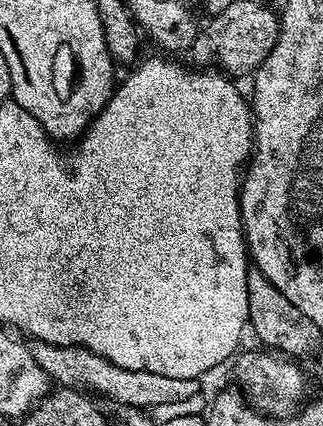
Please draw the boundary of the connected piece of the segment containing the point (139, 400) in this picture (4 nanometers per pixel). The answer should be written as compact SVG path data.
M34 342L29 345L29 349L32 358L46 371L55 385L89 390L91 393L99 392L97 394L99 397L119 400L122 404L130 404L134 408L151 410L150 408L162 408L165 404L177 406L180 402L184 402L184 398L192 398L192 394L200 391L197 379L168 378L155 372L128 370L81 346Z

